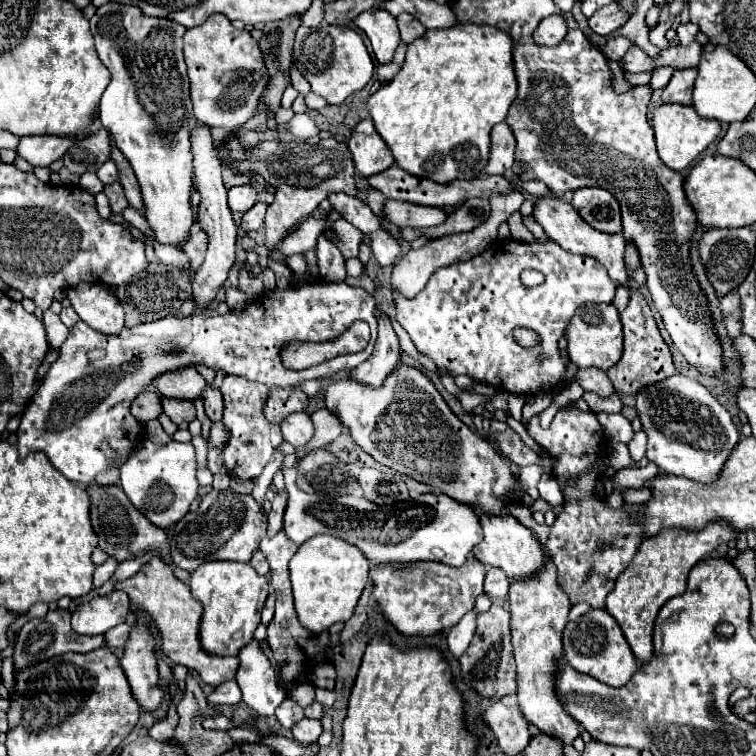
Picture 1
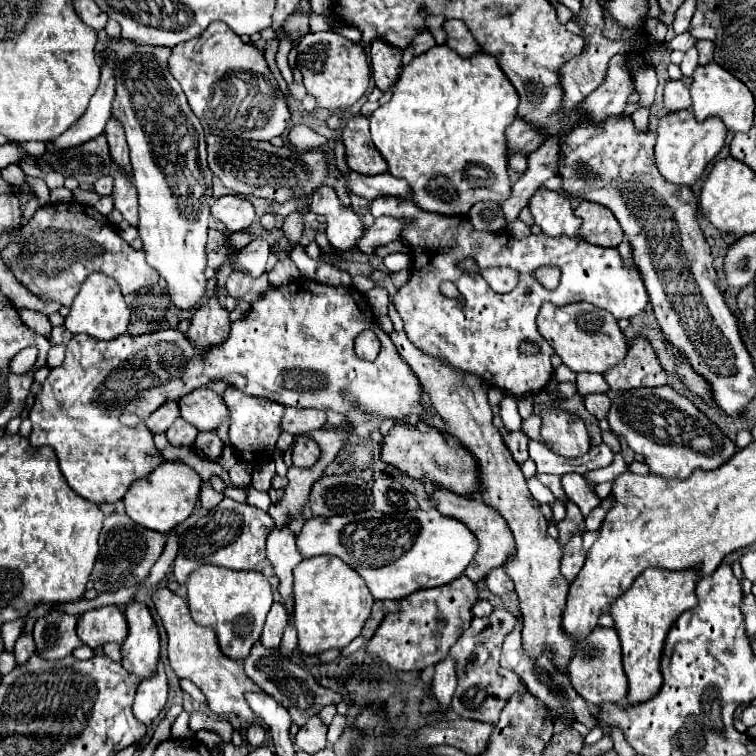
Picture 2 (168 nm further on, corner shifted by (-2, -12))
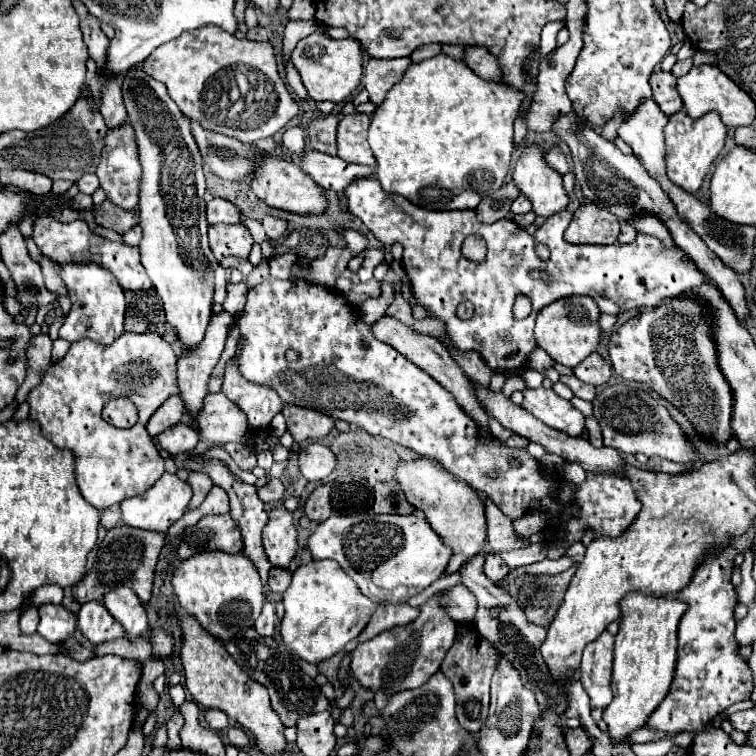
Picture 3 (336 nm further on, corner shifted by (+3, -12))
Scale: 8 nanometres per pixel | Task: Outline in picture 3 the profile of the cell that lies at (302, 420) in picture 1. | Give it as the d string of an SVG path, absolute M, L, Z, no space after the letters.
M308 444L300 452L300 472L308 482L320 482L336 468L334 452L324 444Z

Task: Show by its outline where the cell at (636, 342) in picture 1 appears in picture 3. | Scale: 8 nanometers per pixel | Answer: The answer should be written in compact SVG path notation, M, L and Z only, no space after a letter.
M594 352L574 368L574 374L592 386L602 386L612 376L612 366L598 353Z

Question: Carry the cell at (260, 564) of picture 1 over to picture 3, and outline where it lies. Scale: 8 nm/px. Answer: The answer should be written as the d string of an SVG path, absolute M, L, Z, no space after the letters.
M274 566L270 570L270 580L268 580L268 586L272 592L278 592L282 594L288 586L290 586L290 580L292 580L292 572L288 568L278 568Z

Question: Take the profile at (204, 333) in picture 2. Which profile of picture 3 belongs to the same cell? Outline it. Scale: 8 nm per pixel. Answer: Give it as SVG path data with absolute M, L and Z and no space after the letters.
M228 312L214 314L212 320L210 320L210 328L206 330L206 340L202 340L202 344L198 346L198 352L194 352L194 356L180 356L180 360L178 360L178 388L180 388L180 396L184 400L186 412L188 412L190 420L192 420L192 426L194 426L196 414L202 410L204 398L208 394L208 380L210 380L210 374L212 374L216 362L220 360L220 354L224 350L224 342L226 342L228 328L230 328L232 320L234 318Z

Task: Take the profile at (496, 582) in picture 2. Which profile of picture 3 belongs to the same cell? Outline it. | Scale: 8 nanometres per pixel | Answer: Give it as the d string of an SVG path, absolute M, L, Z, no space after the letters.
M488 554L486 556L486 564L484 564L484 570L486 570L486 576L494 582L502 580L502 576L506 576L510 572L510 568L506 566L506 562L498 556L498 554Z

